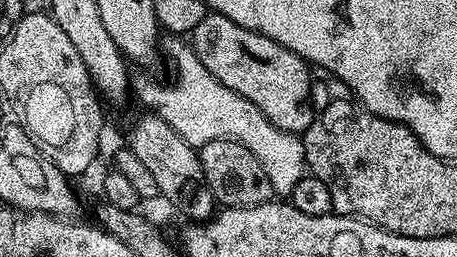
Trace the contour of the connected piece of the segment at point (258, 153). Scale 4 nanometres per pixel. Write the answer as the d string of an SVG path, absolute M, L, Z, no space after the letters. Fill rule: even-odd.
M171 37L165 43L165 55L171 58L175 66L175 80L172 83L158 83L155 79L136 78L133 83L134 98L144 103L148 112L160 115L189 146L196 149L203 147L209 141L232 139L249 149L257 161L261 161L261 169L269 173L269 181L273 181L275 195L290 196L293 185L301 181L307 171L307 158L303 141L299 135L277 129L253 101L241 97L241 93L233 93L197 57L190 42L179 37Z

